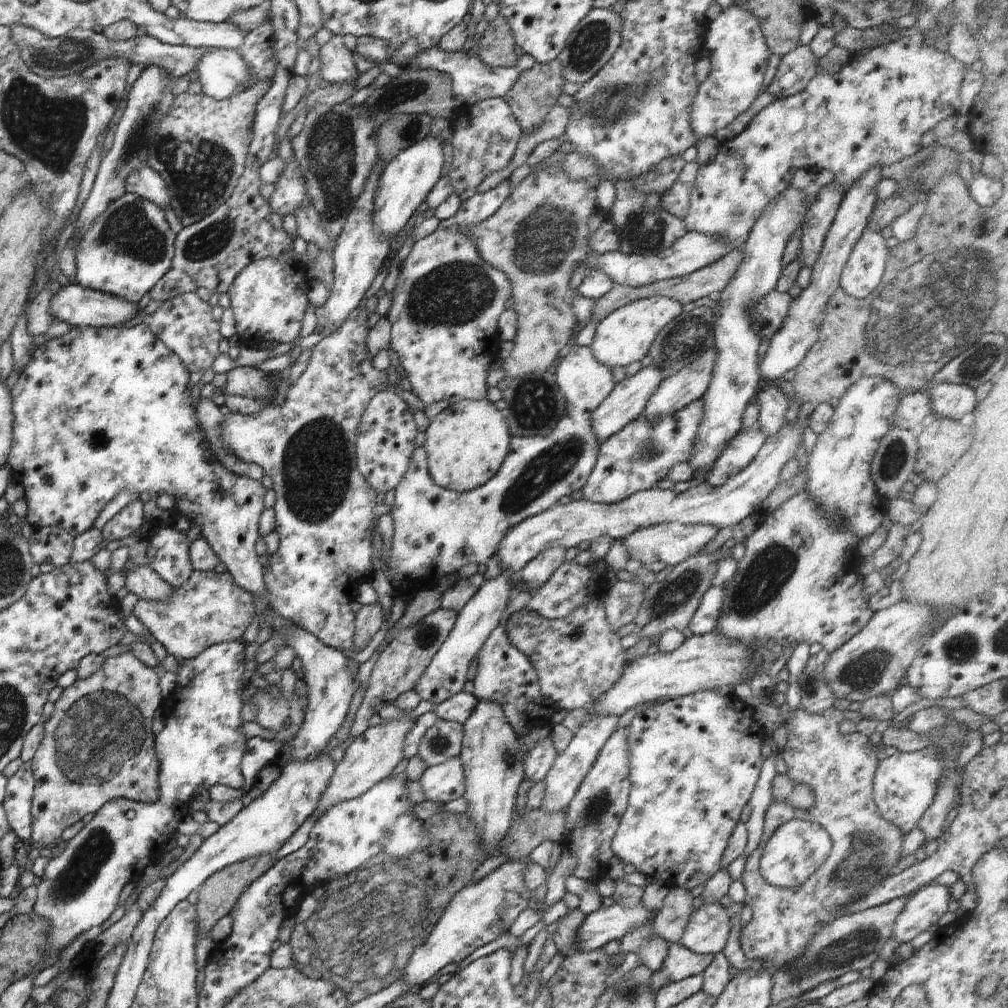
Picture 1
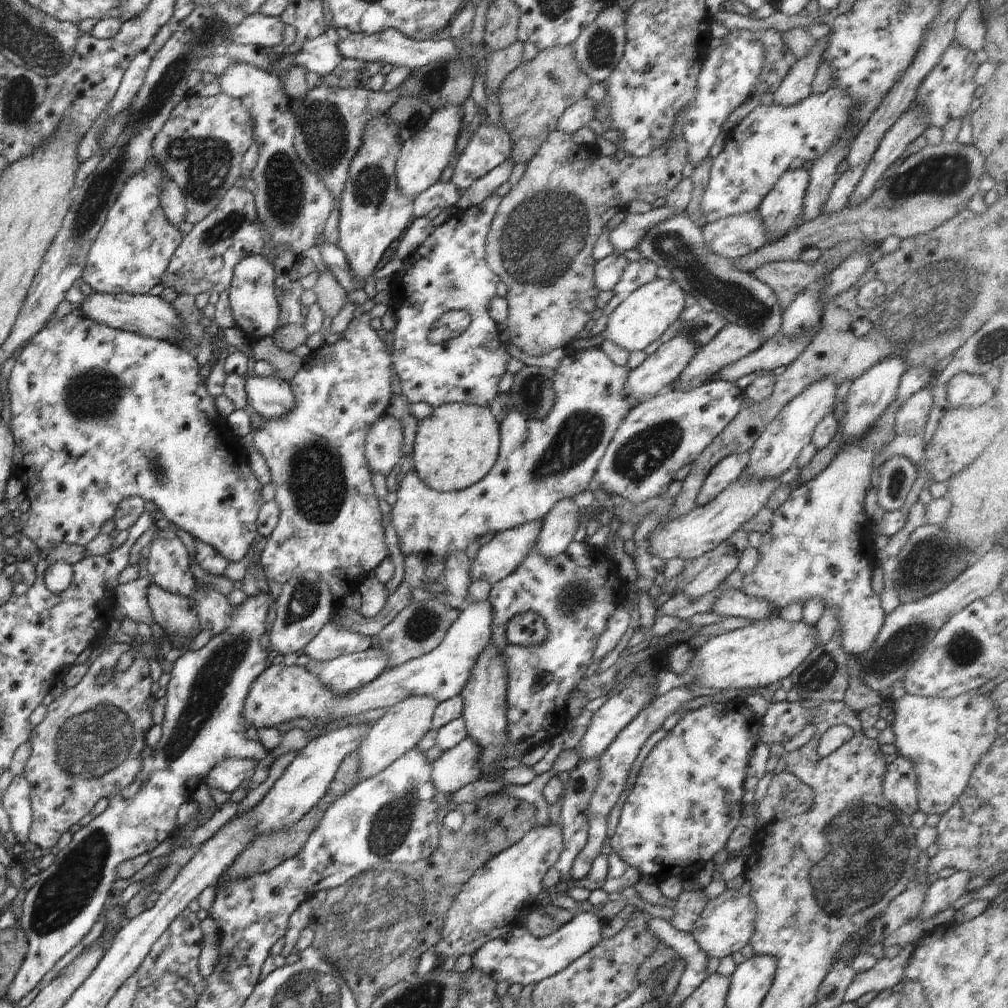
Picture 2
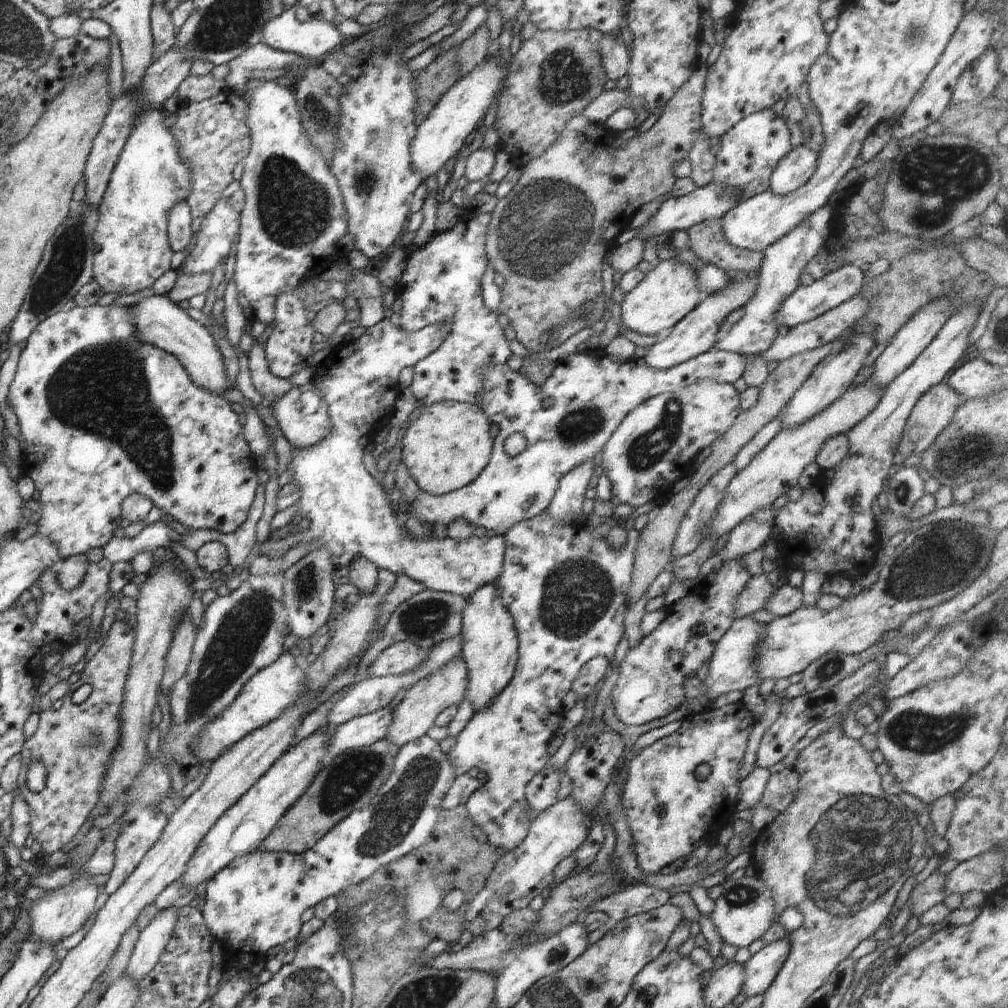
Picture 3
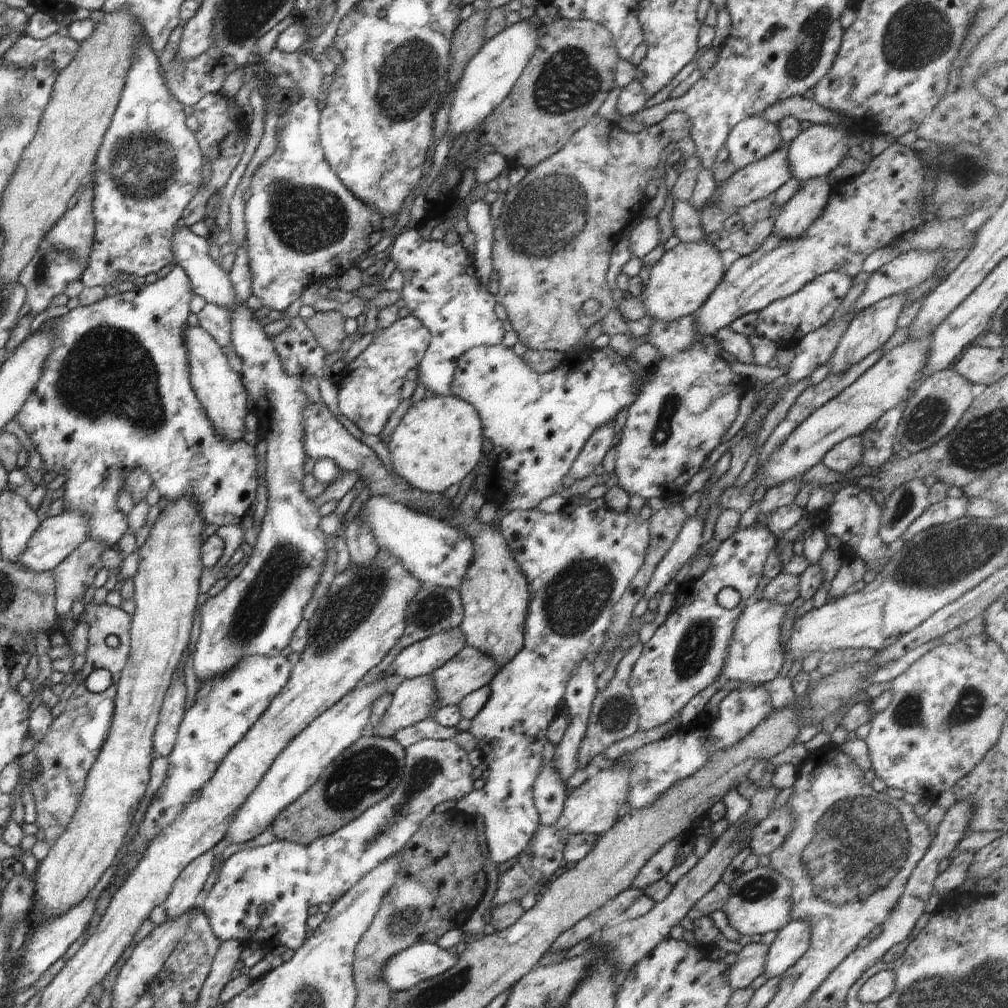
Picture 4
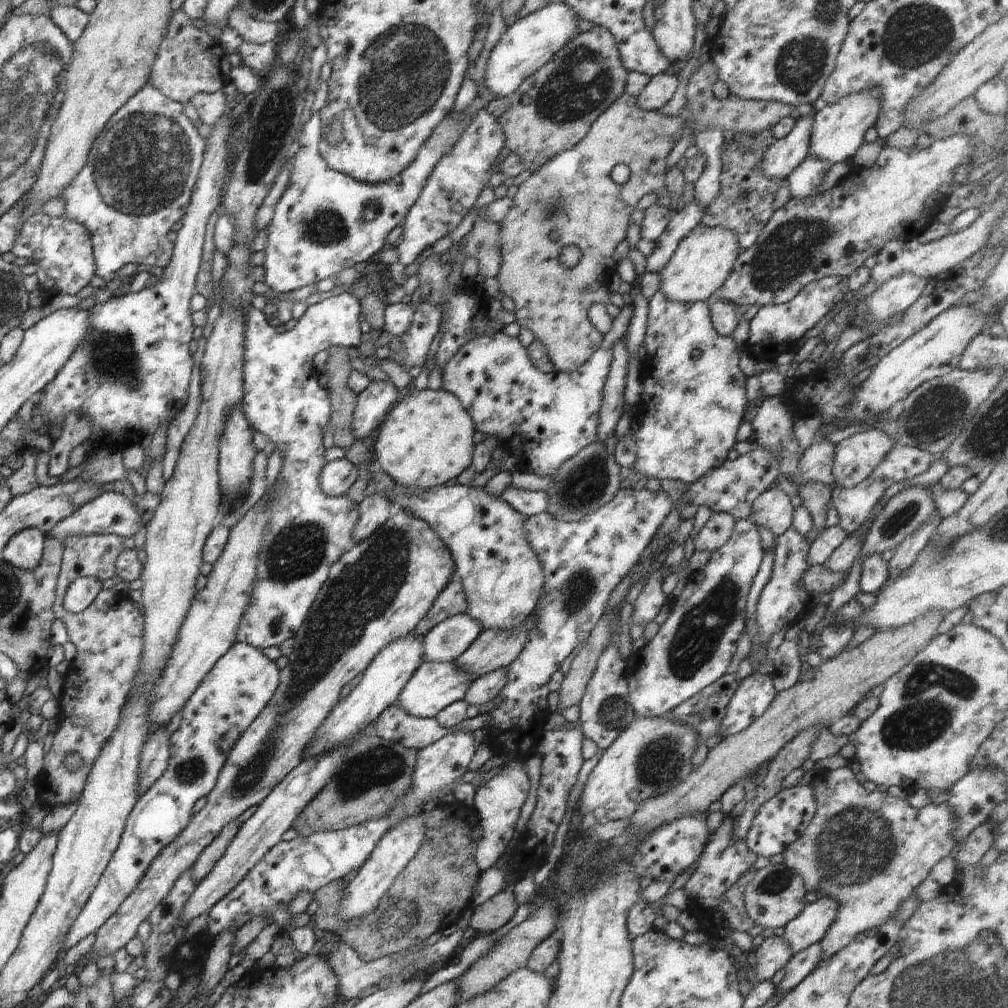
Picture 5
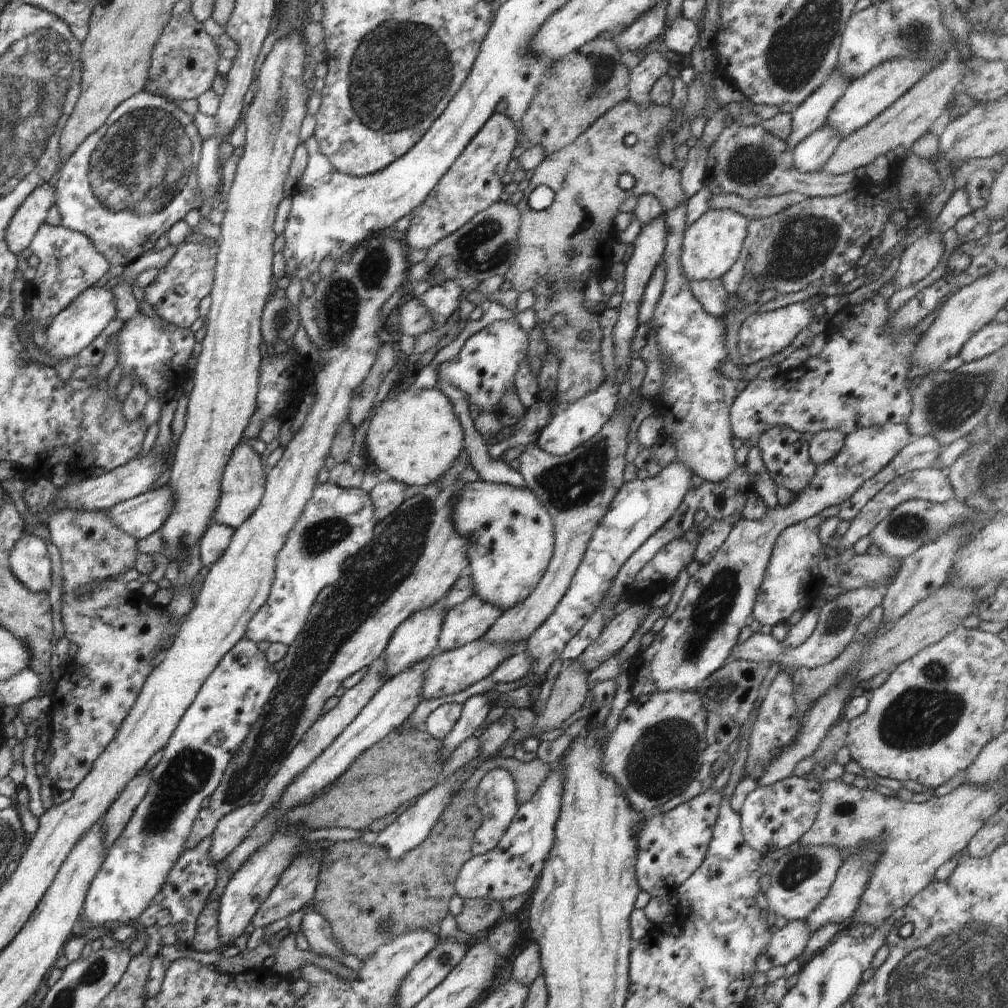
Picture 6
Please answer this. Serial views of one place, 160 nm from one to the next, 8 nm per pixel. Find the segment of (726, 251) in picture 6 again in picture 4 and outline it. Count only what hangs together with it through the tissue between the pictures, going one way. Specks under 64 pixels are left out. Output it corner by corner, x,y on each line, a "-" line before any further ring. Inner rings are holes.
679,242
675,248
666,251
664,256
652,266
646,288
642,288
642,292
638,294
638,296
641,296
641,303
646,310
645,316
654,322
656,320
674,322
674,320
680,320
680,318
695,314
712,295
716,286
720,284
724,274
724,264
720,251
712,244
708,244
708,242
682,244
682,242

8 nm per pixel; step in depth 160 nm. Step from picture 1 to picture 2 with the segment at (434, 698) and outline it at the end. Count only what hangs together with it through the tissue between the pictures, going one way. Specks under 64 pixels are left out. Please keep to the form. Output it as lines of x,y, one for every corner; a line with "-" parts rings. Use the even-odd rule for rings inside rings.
487,601
471,603
462,610
452,623
442,642
428,654
409,660
401,665
386,669
372,682
358,690
337,695
327,684
319,681
306,667
300,665
272,664
250,685
241,715
247,730
250,726
264,728
278,726
294,718
344,718
356,716
375,708
388,708
408,697
432,695
438,702
455,697
462,692
469,679
480,651
490,643
493,610

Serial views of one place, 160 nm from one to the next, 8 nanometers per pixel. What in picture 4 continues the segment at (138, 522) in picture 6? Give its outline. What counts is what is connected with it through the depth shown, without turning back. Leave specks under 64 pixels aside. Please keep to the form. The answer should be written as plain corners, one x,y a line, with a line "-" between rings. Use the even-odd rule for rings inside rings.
64,511
53,518
47,517
39,526
26,550
20,554
20,558
14,564
20,564
26,570
32,570
36,574
46,571
54,571
58,564
61,564
82,542
89,540
90,516
88,514
78,514
78,512

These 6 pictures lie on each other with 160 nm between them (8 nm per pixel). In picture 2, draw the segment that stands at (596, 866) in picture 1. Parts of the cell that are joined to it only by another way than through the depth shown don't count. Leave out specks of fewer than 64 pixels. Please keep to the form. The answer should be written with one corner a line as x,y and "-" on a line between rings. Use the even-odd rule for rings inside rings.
677,687
671,689
667,693
658,694
658,696
642,709
636,718
622,729
622,732
612,741
612,744
600,755
600,768
602,778
598,783
597,789
594,791
589,802
589,837
585,847
576,855
571,868
571,878
580,880
590,872
592,862
600,855
602,844
606,840
606,830
608,830
608,814
612,812
612,808
616,804
618,797
622,794
626,780
628,780
628,771
630,766
634,764
634,760
638,758
640,748
653,732
662,727
664,720
670,718
672,714
676,714
682,706
686,706
690,700
694,700
698,694
692,692
689,687

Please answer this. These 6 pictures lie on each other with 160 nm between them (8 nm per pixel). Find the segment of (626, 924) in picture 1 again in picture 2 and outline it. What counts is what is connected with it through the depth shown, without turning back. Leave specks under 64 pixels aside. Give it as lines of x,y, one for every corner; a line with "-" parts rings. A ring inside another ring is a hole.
590,912
578,913
570,922
564,923
556,932
545,937
535,937
522,927
513,928
508,936
493,938
484,943
474,955
472,964
481,973
491,976
495,981
508,984
538,984
545,978
554,976
572,964
578,957
592,950
602,940
602,924

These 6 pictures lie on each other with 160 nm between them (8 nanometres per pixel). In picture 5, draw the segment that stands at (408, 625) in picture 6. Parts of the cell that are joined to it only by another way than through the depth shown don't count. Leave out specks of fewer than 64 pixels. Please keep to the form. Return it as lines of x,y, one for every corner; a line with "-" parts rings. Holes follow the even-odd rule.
406,633
393,643
387,644
384,650
374,657
370,666
363,672
360,683
349,692
346,699
335,704
331,714
319,726
315,738
306,746
308,757
343,745
352,735
378,719
383,710
396,704
399,692
423,663
423,638
424,636
414,633

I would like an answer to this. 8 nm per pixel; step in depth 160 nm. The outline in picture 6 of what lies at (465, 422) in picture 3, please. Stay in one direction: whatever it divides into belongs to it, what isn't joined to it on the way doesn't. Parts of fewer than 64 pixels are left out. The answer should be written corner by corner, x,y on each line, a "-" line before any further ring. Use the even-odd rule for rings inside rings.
425,382
393,398
384,399
374,412
365,437
363,452
370,467
384,470
393,481
406,486
412,484
421,487
438,480
465,448
465,434
450,401
443,392

